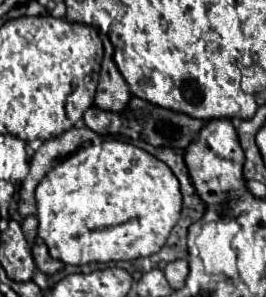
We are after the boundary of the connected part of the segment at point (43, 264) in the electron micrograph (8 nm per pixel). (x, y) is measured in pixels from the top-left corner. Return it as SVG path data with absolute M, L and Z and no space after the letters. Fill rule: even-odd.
M34 245L34 247L32 247L32 255L34 255L36 267L38 267L42 273L56 273L56 271L60 271L60 269L64 267L62 261L50 257L46 245Z

